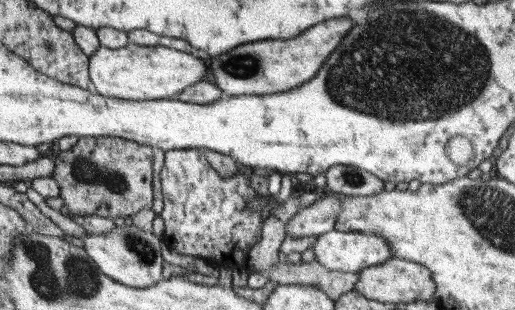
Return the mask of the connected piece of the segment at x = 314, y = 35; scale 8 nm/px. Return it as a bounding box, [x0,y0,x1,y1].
[207,18,355,96]

